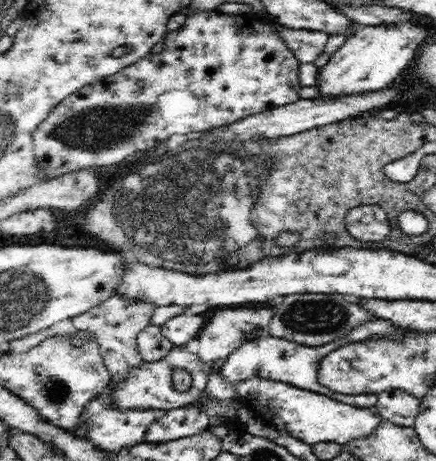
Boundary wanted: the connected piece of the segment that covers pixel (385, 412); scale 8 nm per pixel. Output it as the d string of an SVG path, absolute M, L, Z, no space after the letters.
M404 389L388 390L377 395L374 405L381 419L400 426L413 426L419 398Z

